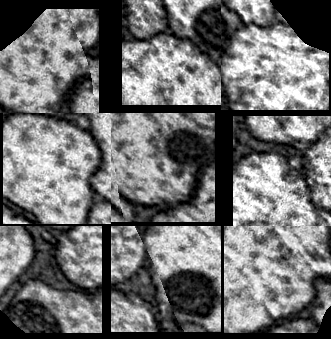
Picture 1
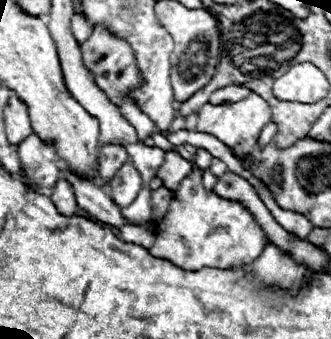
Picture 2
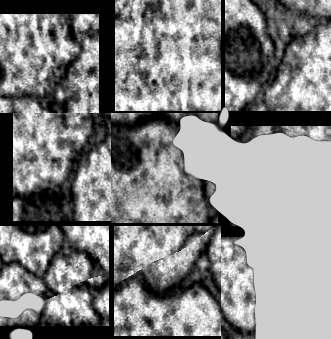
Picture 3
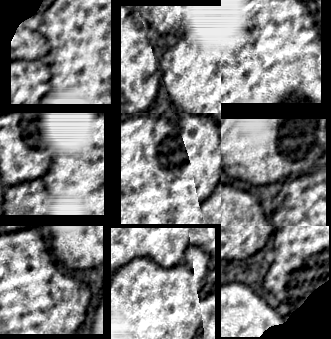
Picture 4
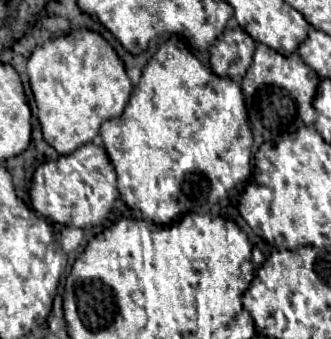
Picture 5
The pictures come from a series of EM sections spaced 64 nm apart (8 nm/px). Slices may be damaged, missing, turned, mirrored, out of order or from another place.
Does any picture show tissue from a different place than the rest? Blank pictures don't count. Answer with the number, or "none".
2

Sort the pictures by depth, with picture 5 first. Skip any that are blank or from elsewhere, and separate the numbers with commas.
5, 3, 1, 4

